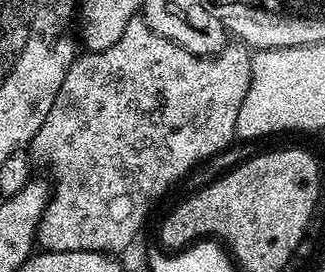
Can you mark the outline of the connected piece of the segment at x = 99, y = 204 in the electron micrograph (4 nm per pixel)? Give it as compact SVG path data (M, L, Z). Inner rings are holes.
M136 16L125 28L124 34L112 47L104 51L83 52L75 59L75 63L65 72L65 80L61 80L61 92L53 100L53 108L49 108L49 116L45 116L45 124L33 136L29 144L29 151L43 166L51 169L50 177L53 179L51 199L41 216L39 225L38 245L43 250L53 252L101 252L112 256L118 255L118 250L123 250L139 234L151 205L174 184L178 178L183 178L198 162L219 154L231 141L236 141L235 125L237 124L237 112L241 112L241 104L245 100L245 92L249 92L249 80L251 79L252 55L248 47L243 44L228 44L214 56L194 54L153 32L149 24L142 17Z

